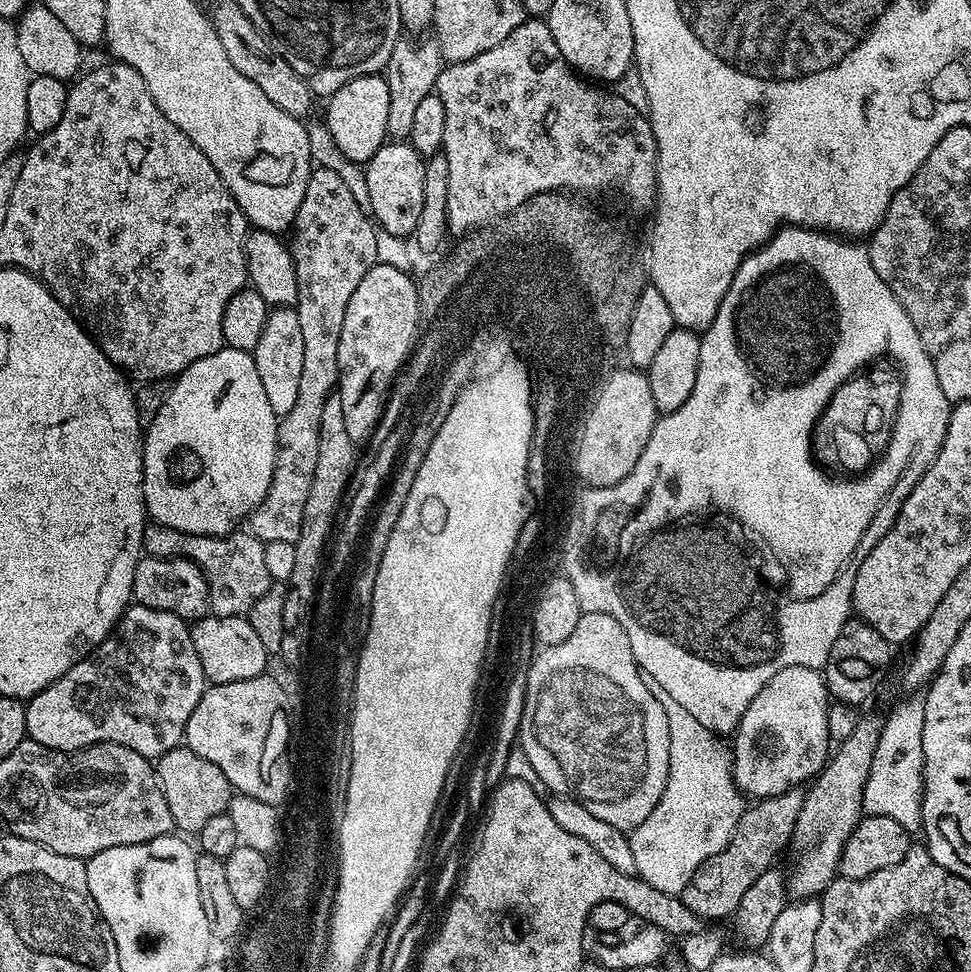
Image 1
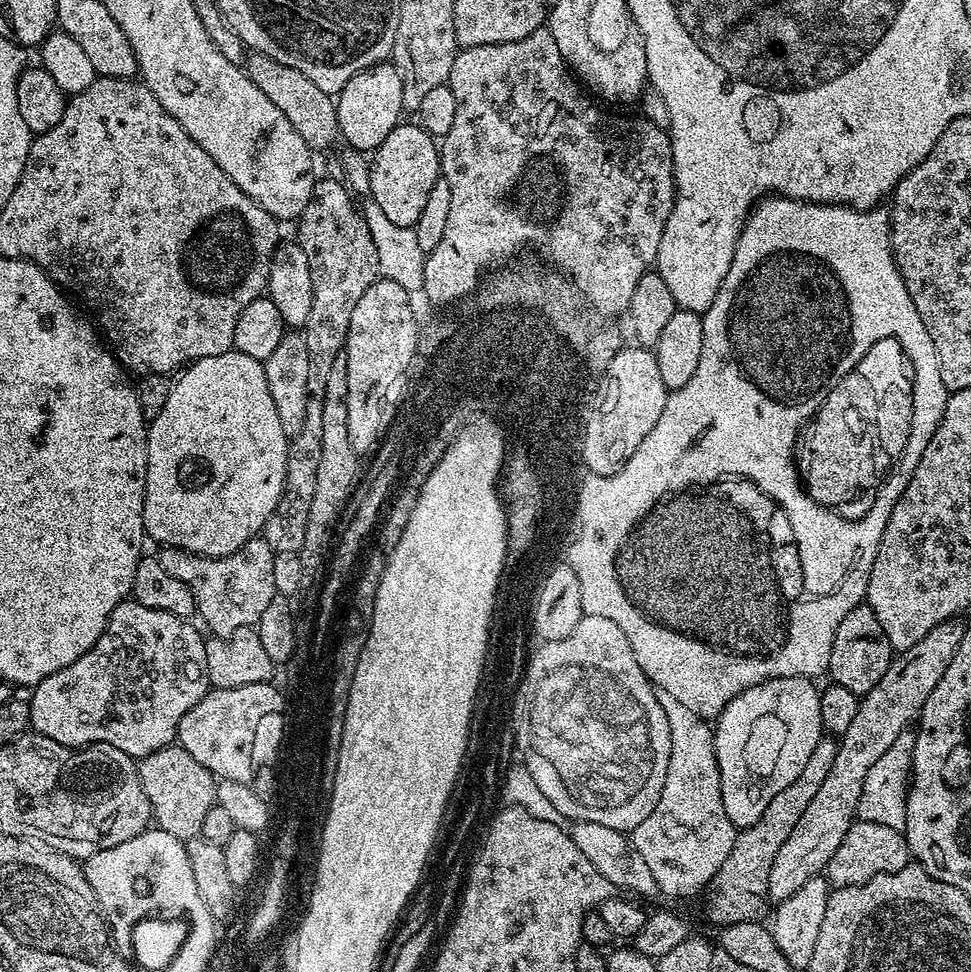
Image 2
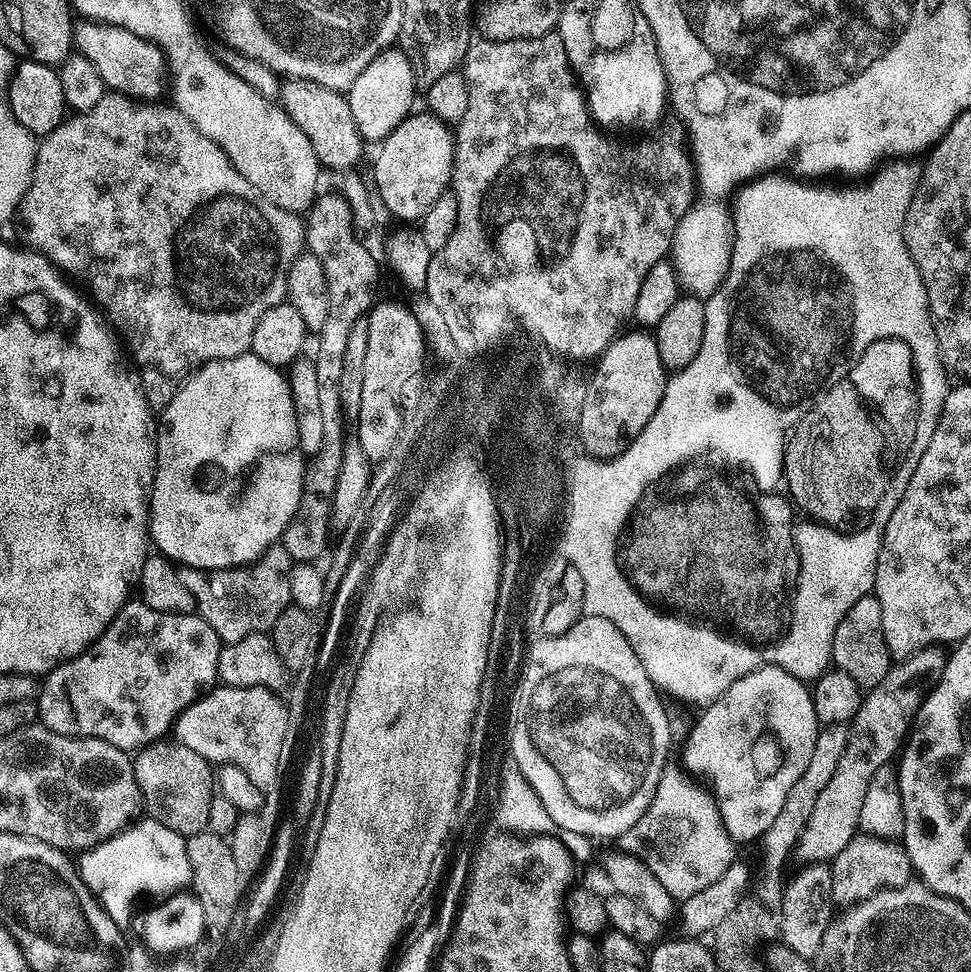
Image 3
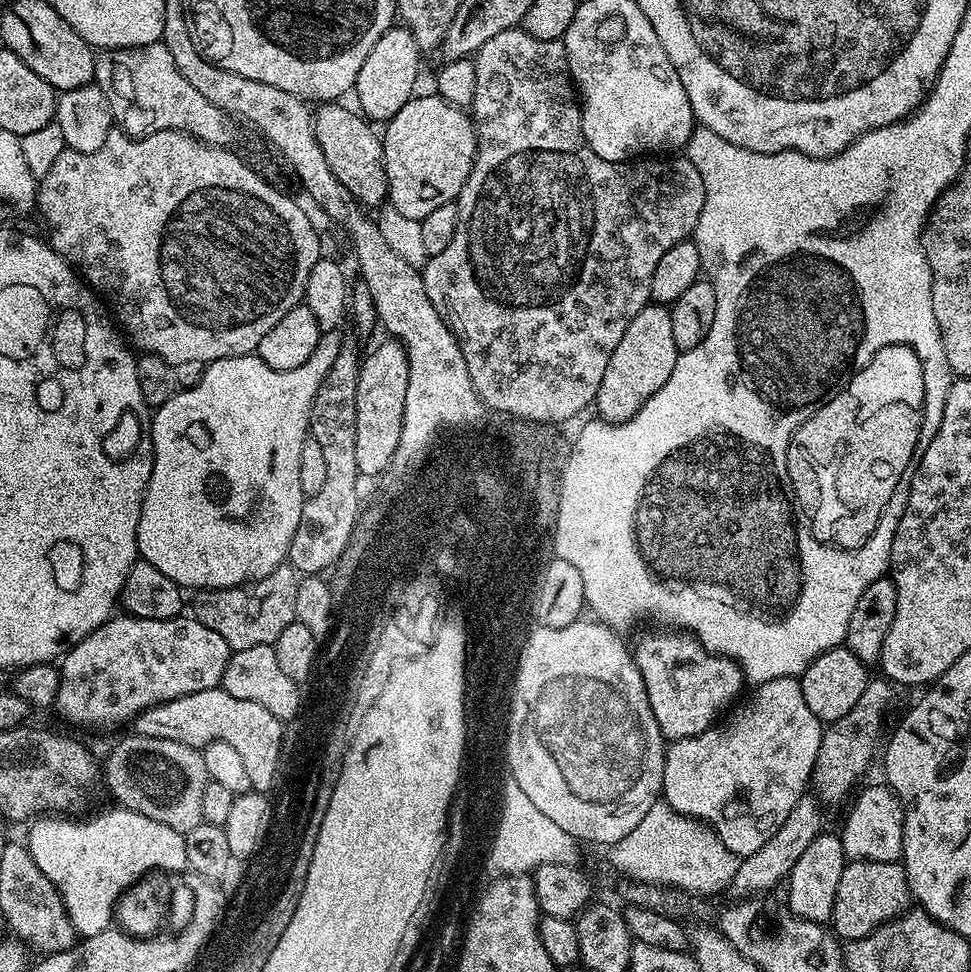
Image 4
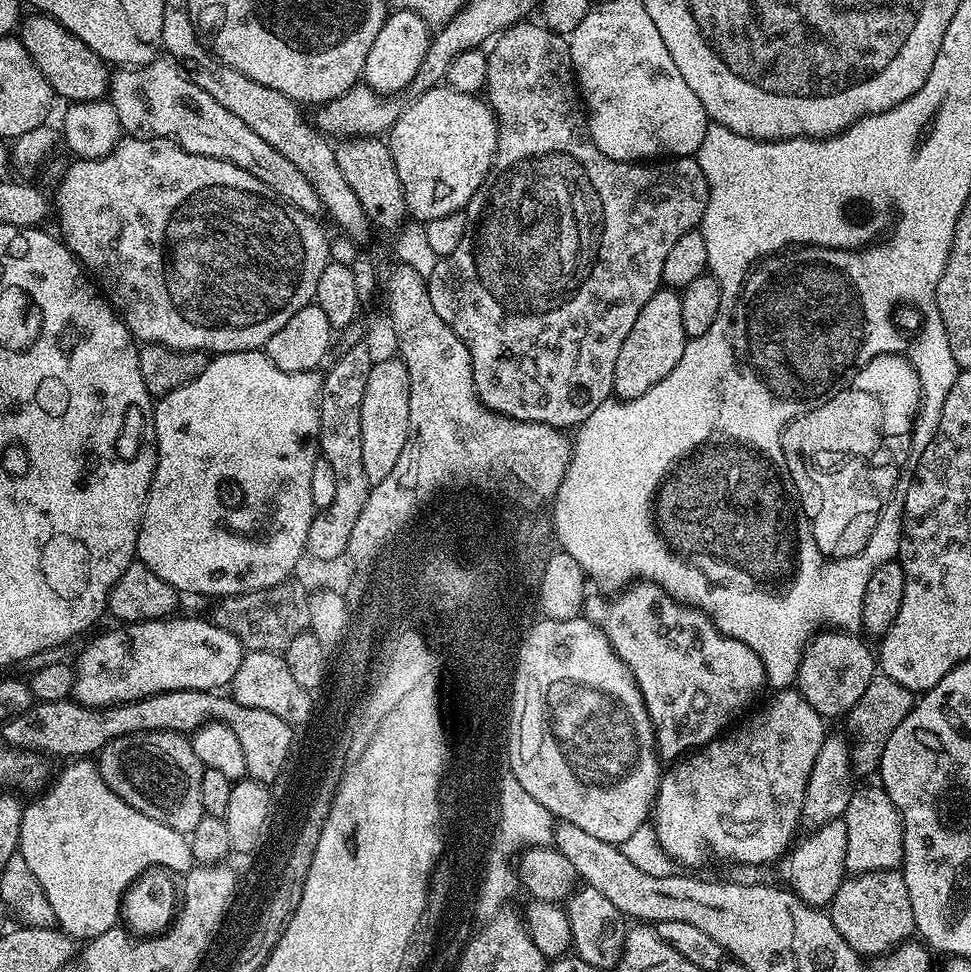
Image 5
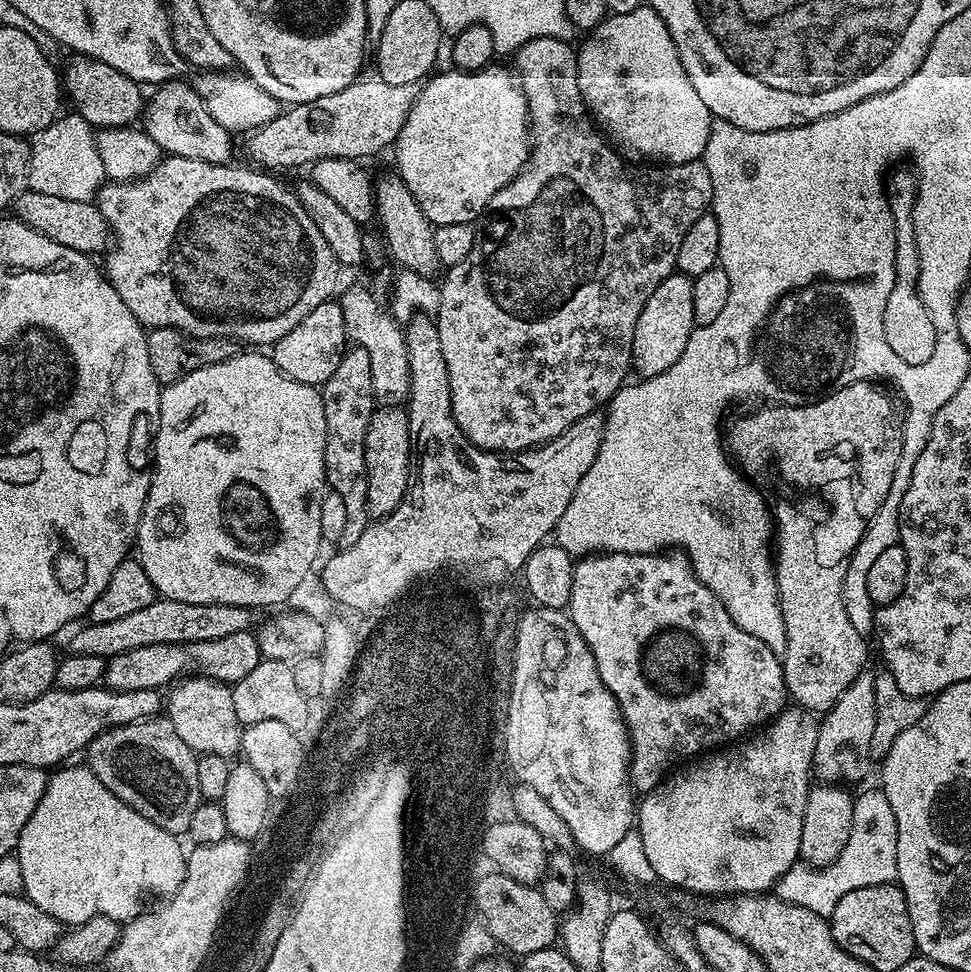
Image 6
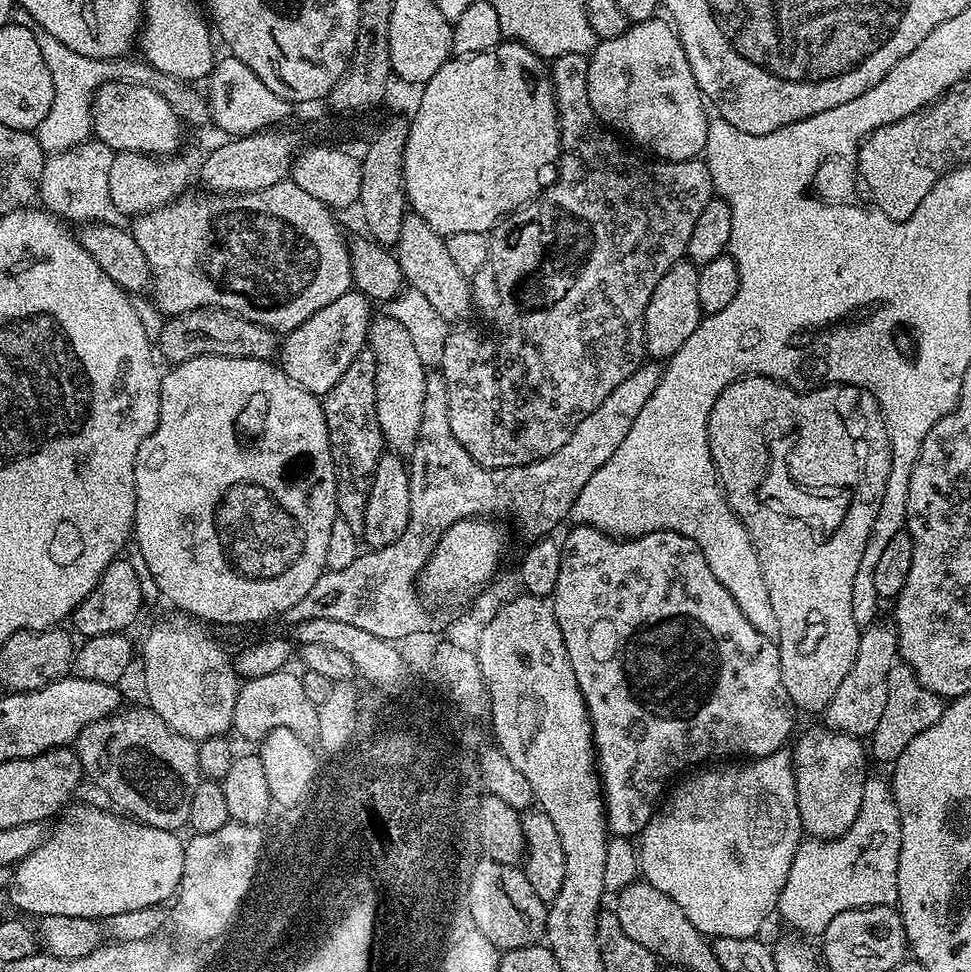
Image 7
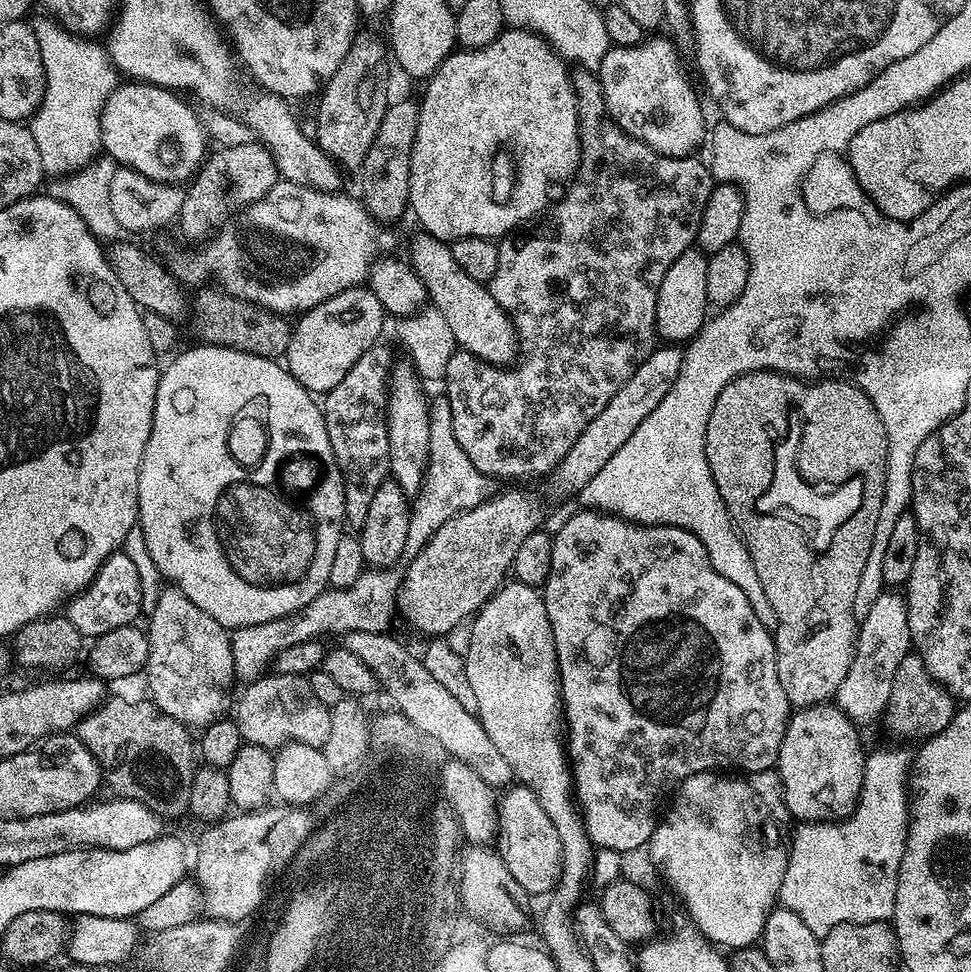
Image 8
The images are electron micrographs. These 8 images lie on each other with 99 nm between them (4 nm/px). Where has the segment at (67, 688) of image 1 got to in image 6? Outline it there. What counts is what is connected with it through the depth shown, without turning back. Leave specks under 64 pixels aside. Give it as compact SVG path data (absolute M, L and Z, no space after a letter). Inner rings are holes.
M252 630L213 641L138 646L136 649L118 653L107 661L103 683L115 692L163 689L189 674L199 674L231 686L246 678L246 674L250 674L250 670L254 670L261 659L260 644L256 641L256 632Z

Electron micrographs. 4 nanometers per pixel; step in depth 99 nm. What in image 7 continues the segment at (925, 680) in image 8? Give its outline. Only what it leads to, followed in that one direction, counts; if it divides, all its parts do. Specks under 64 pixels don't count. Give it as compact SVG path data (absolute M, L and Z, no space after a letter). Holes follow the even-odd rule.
M897 662L890 670L888 686L886 710L882 710L882 718L870 737L871 759L881 760L885 766L896 761L902 750L906 750L906 746L910 746L910 742L914 742L914 738L922 734L922 730L930 730L930 726L934 726L938 718L942 718L946 707L942 697L921 686L914 670L910 670L910 666L903 662Z

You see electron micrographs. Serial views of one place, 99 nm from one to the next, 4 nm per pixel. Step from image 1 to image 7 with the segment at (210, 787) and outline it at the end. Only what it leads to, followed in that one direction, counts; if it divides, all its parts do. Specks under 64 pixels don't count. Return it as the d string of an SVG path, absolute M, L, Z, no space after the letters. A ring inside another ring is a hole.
M127 708L90 722L78 734L74 751L83 775L108 795L113 809L151 828L176 832L188 823L190 802L202 779L197 741L170 730L152 708Z

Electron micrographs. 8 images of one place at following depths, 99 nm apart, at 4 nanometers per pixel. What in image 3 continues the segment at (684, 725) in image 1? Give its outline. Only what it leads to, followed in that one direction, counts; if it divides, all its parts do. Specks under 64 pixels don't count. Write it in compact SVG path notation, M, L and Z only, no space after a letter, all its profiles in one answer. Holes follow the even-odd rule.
M666 766L662 770L662 778L658 782L658 790L654 790L654 798L650 802L650 806L646 806L646 814L642 814L642 818L638 822L634 822L634 826L630 826L630 830L626 830L626 834L618 837L619 851L631 857L638 858L650 870L650 874L654 874L654 878L658 878L658 882L662 882L662 886L666 886L666 890L670 890L670 894L678 902L683 902L686 898L690 898L694 894L698 894L698 890L706 890L706 886L710 886L710 882L714 878L712 872L712 820L713 824L720 819L720 812L716 808L716 802L713 800L711 793L704 789L698 788L691 779L684 778L685 773L679 767Z

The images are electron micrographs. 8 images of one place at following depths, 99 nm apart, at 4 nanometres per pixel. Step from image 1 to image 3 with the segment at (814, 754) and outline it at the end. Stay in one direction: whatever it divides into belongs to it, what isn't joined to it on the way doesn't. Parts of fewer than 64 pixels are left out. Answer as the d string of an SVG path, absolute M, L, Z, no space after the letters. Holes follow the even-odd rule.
M771 664L738 678L738 682L731 684L701 712L704 713L689 730L688 741L684 744L683 767L689 773L692 771L693 777L708 776L712 783L710 793L720 812L719 823L724 824L730 839L759 841L764 832L774 826L774 818L778 818L786 794L790 794L794 782L802 778L802 770L806 770L814 754L814 742L822 725L814 714L809 685L779 664Z

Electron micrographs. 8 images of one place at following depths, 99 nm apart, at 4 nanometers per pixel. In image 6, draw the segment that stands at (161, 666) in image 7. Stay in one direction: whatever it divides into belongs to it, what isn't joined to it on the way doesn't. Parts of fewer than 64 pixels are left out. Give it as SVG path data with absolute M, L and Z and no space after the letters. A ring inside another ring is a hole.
M192 674L173 683L170 691L172 693L166 696L166 715L186 746L201 756L218 754L232 758L240 752L242 725L238 714L234 714L234 698L229 685L211 680L209 676Z

